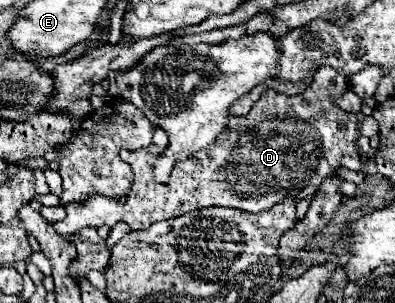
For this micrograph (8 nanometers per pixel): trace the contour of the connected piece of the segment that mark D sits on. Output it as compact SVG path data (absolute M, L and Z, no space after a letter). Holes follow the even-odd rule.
M320 67L312 85L300 95L284 95L268 89L252 105L246 117L232 117L224 133L200 153L184 161L176 161L170 175L170 183L152 181L152 163L158 159L158 147L148 145L136 151L122 151L136 174L132 191L124 201L108 199L106 195L90 195L86 201L68 203L68 215L62 221L52 223L58 235L74 235L84 227L112 227L118 221L130 225L130 229L148 229L156 221L172 219L194 209L224 205L236 207L248 213L266 211L276 203L282 203L288 195L298 195L304 187L318 187L322 183L320 171L336 171L338 167L362 169L362 159L356 147L360 137L360 123L356 113L340 109L334 99L348 91L346 75L340 75L332 67ZM308 139L316 139L320 149L312 147Z

